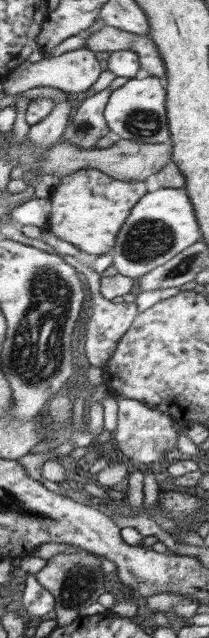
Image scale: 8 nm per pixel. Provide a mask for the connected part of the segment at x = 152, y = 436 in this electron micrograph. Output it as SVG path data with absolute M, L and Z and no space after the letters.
M116 396L116 399L118 426L116 426L114 440L119 453L144 464L166 460L164 456L172 452L178 444L178 434L180 430L183 431L183 424L161 410L154 410L142 401L134 400L133 397Z

